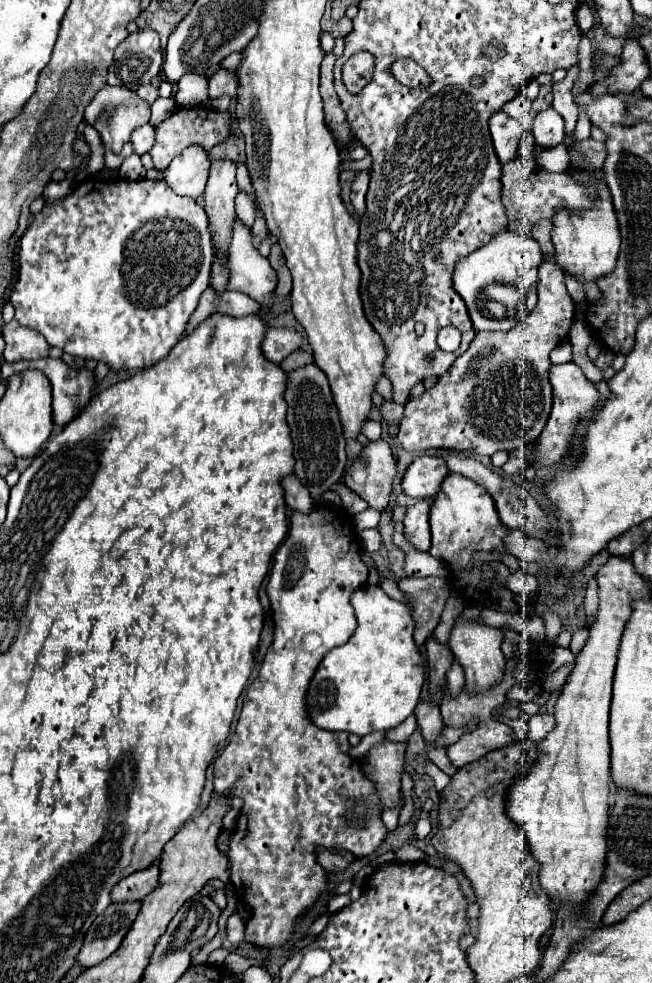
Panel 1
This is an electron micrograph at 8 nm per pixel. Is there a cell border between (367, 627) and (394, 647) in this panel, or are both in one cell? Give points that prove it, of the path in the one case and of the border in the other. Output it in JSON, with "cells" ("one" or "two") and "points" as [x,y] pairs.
{"cells":"one","points":[[379,637]]}

